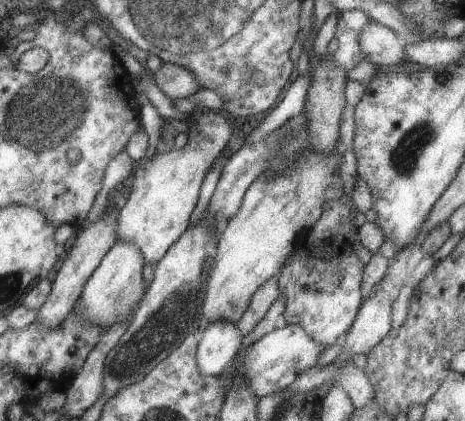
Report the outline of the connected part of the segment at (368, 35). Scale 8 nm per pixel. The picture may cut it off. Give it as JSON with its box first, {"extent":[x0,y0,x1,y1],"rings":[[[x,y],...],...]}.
{"extent":[358,21,404,65],"rings":[[[368,21],[368,25],[358,33],[358,47],[362,59],[372,65],[400,65],[404,63],[403,43],[389,27],[377,21]]]}

